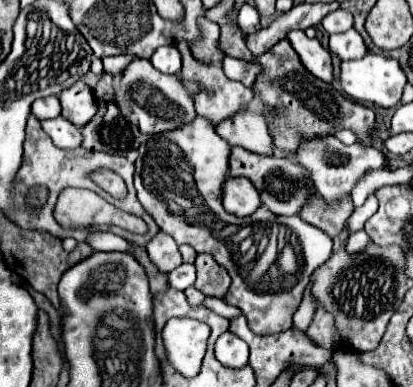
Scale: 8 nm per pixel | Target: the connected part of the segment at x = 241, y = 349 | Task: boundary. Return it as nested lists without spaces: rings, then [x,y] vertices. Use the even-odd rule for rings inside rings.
[[[226,331],[216,341],[216,359],[226,367],[244,367],[248,363],[248,345],[234,333]]]

